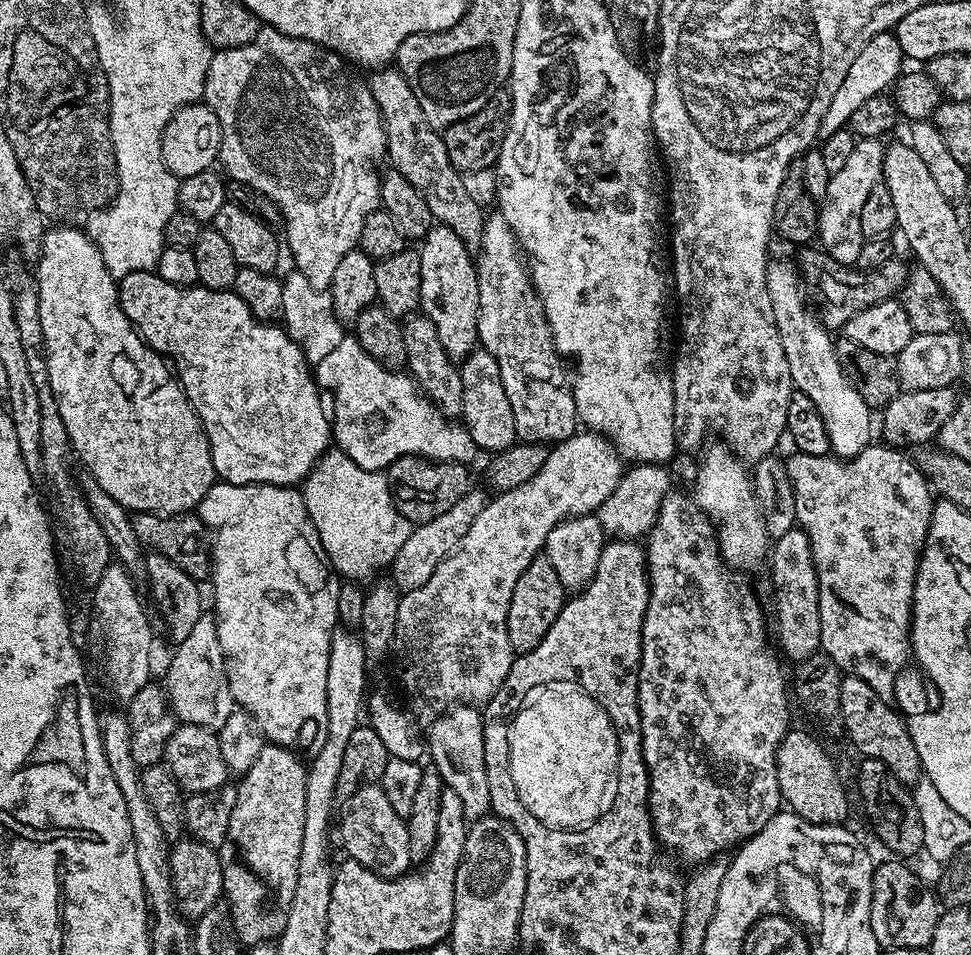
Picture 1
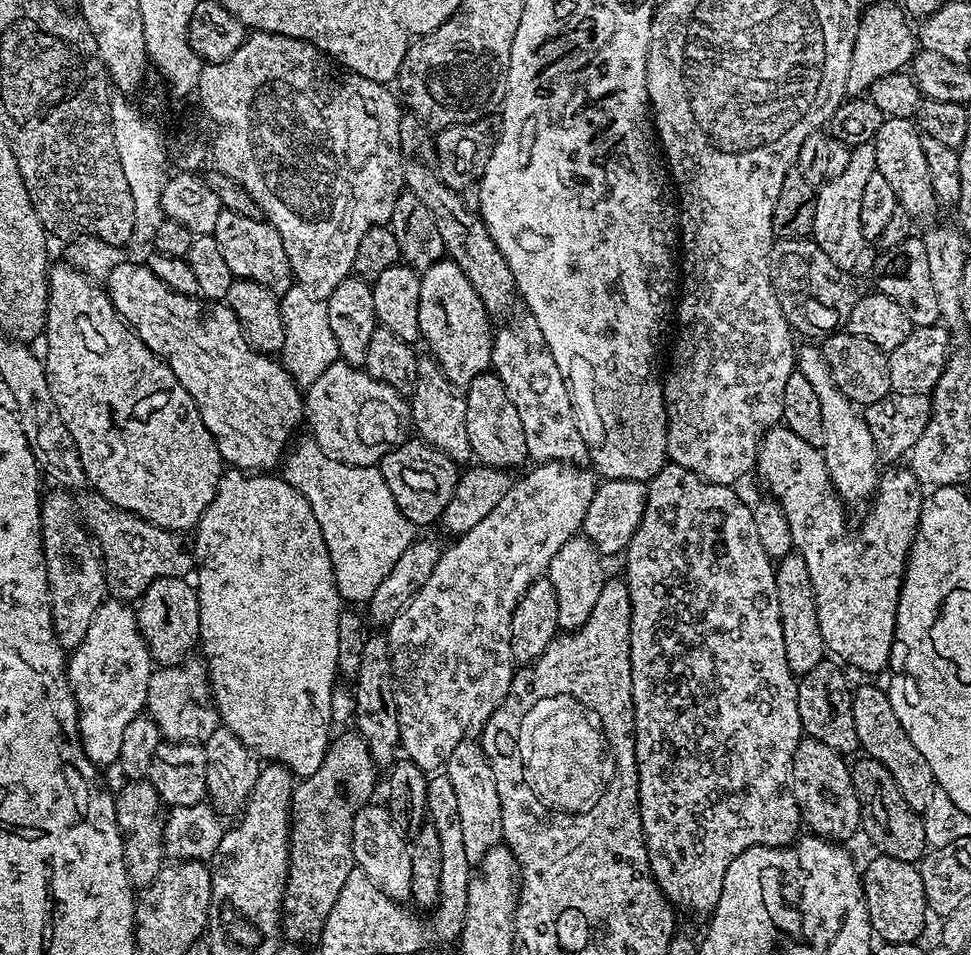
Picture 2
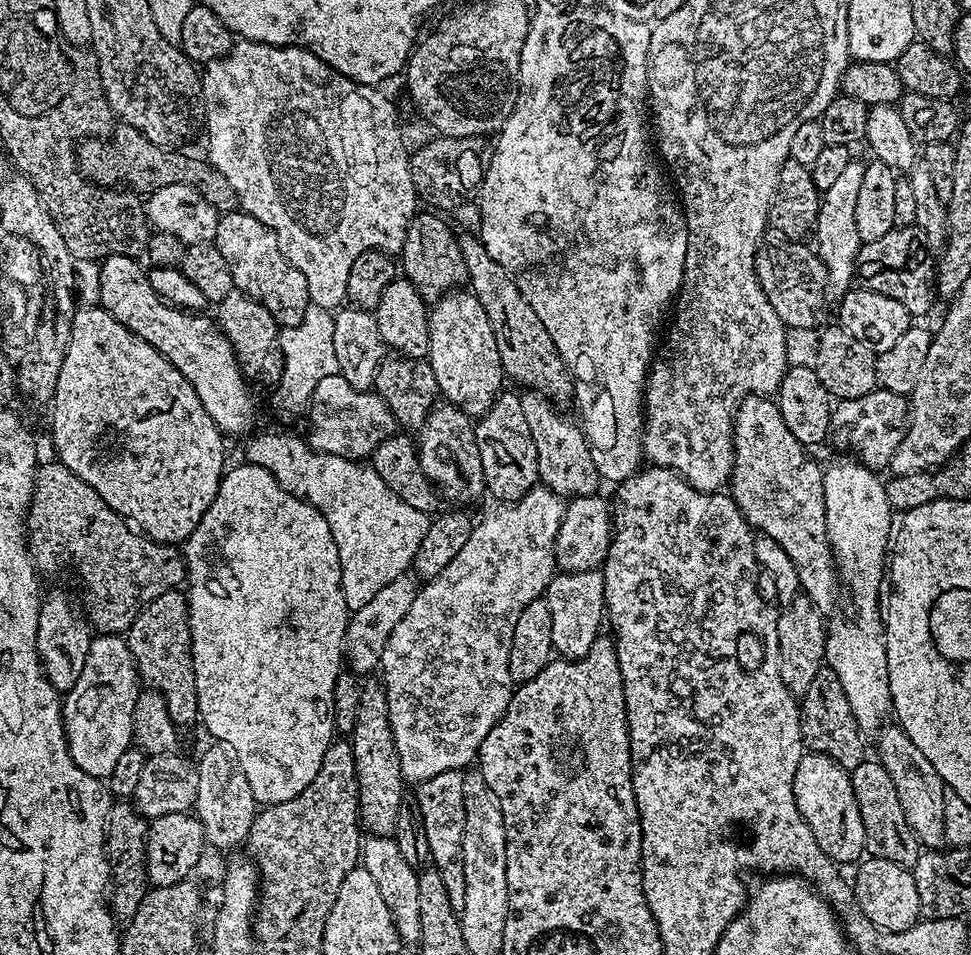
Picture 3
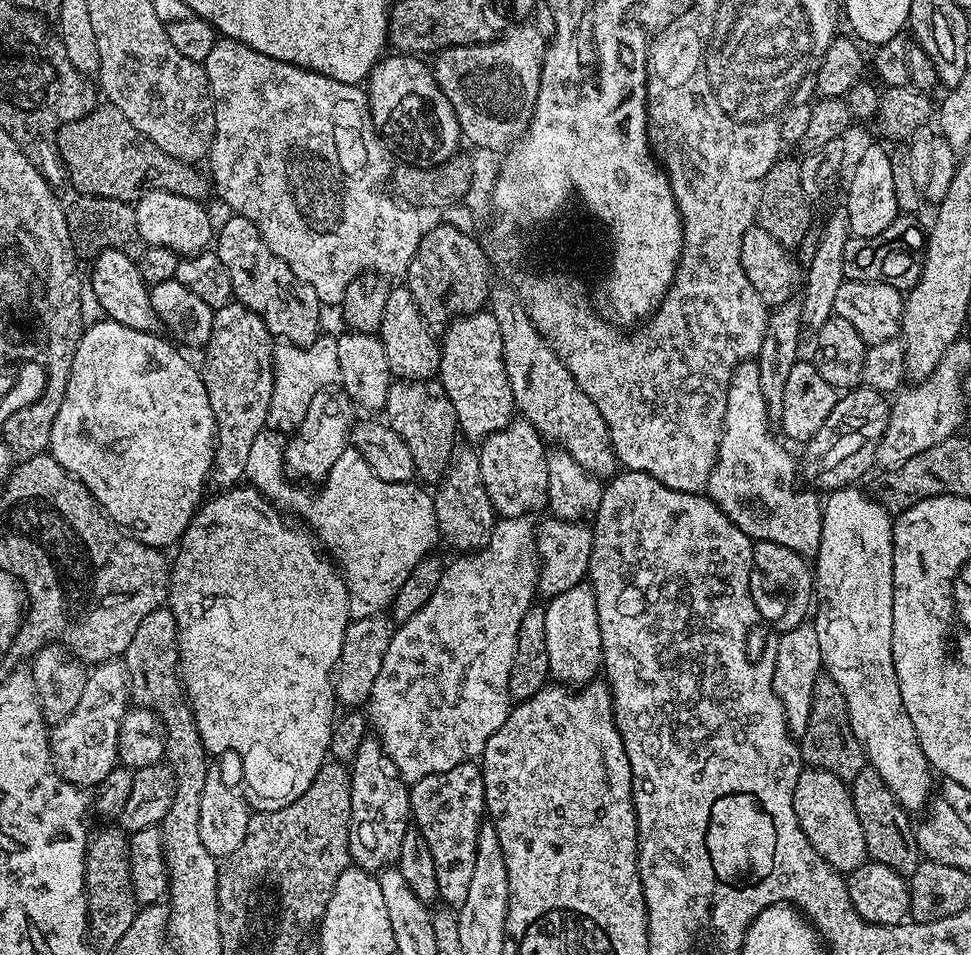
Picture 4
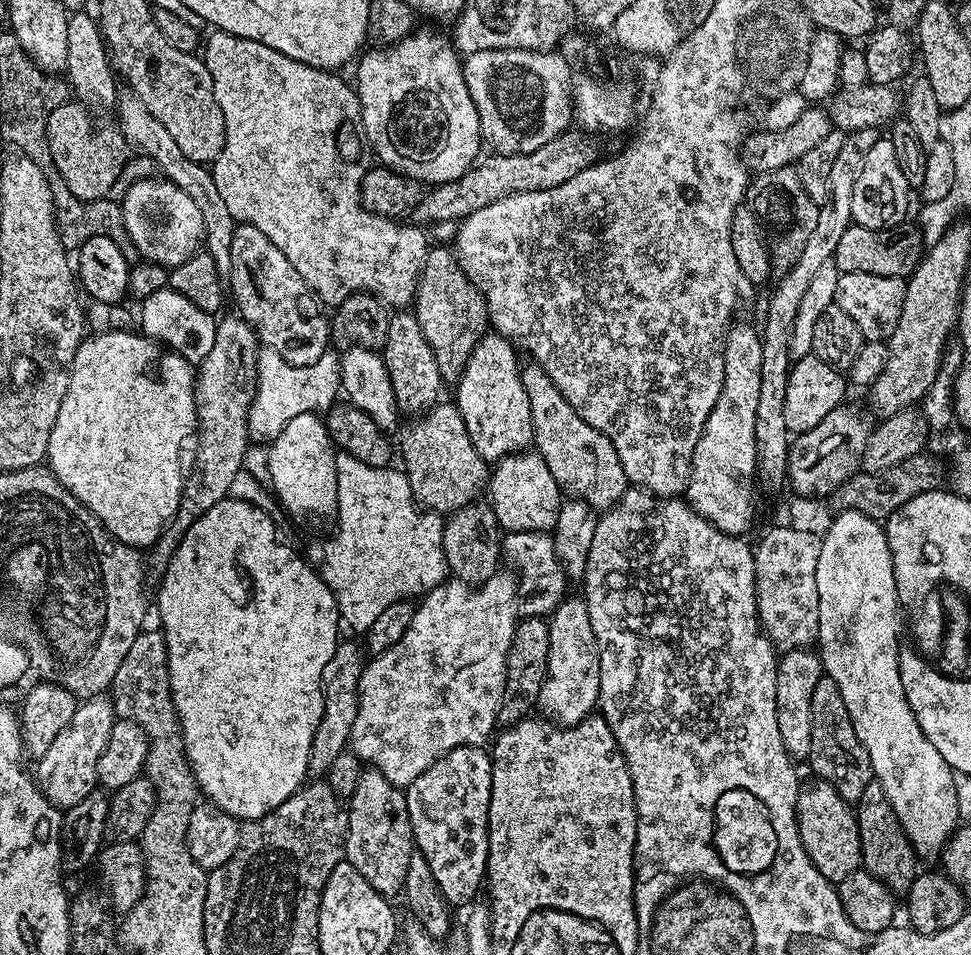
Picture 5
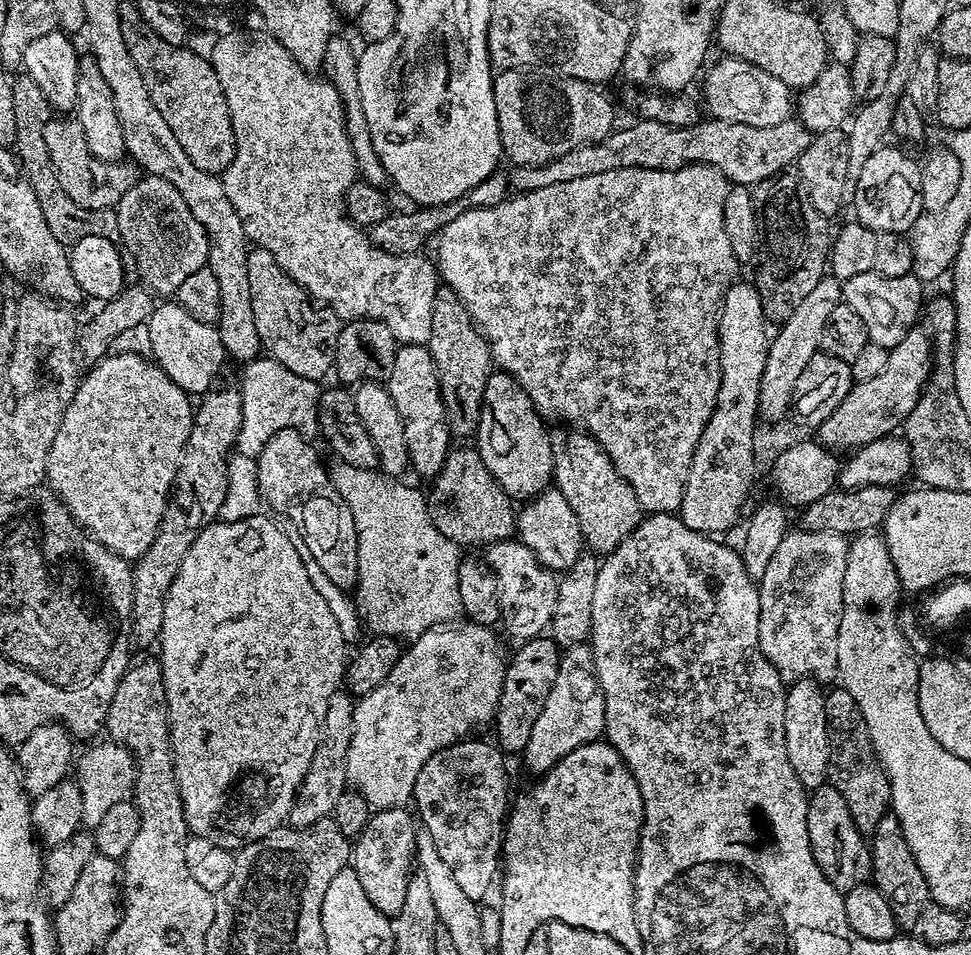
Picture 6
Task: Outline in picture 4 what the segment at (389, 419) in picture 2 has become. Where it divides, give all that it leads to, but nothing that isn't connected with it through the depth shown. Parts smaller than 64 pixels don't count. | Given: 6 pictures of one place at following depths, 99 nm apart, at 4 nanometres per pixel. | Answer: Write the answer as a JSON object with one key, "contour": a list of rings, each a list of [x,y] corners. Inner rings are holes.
{"contour":[[[325,390],[314,394],[305,420],[287,437],[284,445],[284,466],[289,476],[300,482],[323,482],[327,478],[334,462],[338,462],[338,454],[342,454],[349,443],[354,423],[352,411],[354,405],[343,390]]]}

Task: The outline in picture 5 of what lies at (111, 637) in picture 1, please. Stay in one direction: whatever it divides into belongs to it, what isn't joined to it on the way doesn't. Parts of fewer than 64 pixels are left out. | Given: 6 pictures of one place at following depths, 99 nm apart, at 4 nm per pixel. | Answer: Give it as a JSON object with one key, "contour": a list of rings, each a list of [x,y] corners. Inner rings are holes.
{"contour":[[[107,695],[89,696],[77,703],[74,718],[66,722],[66,730],[62,730],[62,734],[54,738],[50,750],[46,750],[46,754],[35,761],[35,779],[50,803],[61,810],[67,810],[78,806],[86,794],[98,787],[98,762],[110,742],[110,730],[117,719],[116,707]]]}

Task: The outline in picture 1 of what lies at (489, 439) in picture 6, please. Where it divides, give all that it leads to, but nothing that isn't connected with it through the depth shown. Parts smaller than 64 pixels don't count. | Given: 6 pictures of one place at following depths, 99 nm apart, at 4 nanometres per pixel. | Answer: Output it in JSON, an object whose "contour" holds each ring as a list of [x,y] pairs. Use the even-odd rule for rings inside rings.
{"contour":[[[436,224],[419,245],[422,262],[422,290],[419,311],[434,322],[438,339],[446,354],[454,362],[464,360],[476,351],[478,334],[478,278],[473,253],[464,245],[462,238],[445,224]]]}

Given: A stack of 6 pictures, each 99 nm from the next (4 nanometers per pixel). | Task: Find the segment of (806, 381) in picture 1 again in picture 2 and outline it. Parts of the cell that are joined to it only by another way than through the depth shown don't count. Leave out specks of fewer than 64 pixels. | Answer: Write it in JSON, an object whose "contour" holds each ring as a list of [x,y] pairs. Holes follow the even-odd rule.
{"contour":[[[812,342],[801,343],[796,350],[796,368],[814,386],[818,394],[818,402],[822,405],[822,430],[824,431],[824,461],[830,474],[830,482],[836,487],[845,505],[860,504],[863,500],[871,501],[876,495],[876,485],[880,483],[881,469],[876,469],[878,457],[874,438],[870,438],[870,430],[866,426],[863,415],[857,405],[838,390],[834,382],[834,374],[830,374],[830,366],[826,366],[826,358],[819,347]]]}

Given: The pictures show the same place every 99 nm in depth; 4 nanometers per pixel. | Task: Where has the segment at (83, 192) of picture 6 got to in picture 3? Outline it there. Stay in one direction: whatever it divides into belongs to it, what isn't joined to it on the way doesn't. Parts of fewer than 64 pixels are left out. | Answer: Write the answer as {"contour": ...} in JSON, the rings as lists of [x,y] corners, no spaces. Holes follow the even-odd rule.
{"contour":[[[121,123],[119,127],[112,140],[84,140],[75,149],[74,157],[80,163],[78,170],[93,184],[127,186],[140,194],[157,192],[162,186],[185,184],[198,190],[221,214],[240,208],[238,194],[234,194],[226,174],[220,173],[207,158],[199,160],[196,156],[187,156],[184,150],[158,146],[129,124]]]}

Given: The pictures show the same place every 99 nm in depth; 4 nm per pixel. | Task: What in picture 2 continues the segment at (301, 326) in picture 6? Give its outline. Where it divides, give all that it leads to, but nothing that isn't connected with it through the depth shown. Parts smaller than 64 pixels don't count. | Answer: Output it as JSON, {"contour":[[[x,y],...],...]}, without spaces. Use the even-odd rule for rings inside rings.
{"contour":[[[222,210],[218,214],[218,226],[214,226],[211,235],[216,237],[233,277],[258,282],[258,286],[266,286],[266,290],[277,294],[283,294],[293,287],[294,277],[290,258],[286,258],[286,246],[282,246],[278,230],[274,230],[267,220],[255,220]]]}

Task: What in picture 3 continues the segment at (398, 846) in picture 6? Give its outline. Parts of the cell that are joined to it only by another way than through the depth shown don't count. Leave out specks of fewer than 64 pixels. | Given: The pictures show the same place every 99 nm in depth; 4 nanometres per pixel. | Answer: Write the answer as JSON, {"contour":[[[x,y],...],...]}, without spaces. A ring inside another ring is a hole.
{"contour":[[[365,679],[360,690],[358,718],[355,719],[354,730],[350,735],[358,782],[358,819],[365,833],[392,836],[398,821],[399,808],[406,801],[406,781],[400,772],[394,746],[394,730],[390,730],[390,706],[386,702],[384,685],[379,679]]]}

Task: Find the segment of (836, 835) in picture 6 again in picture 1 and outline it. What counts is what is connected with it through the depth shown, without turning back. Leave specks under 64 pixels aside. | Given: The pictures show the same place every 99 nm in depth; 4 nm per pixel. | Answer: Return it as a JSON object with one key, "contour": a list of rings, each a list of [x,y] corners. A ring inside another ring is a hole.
{"contour":[[[789,730],[776,751],[780,799],[791,811],[815,824],[847,821],[848,792],[823,746],[808,732]]]}

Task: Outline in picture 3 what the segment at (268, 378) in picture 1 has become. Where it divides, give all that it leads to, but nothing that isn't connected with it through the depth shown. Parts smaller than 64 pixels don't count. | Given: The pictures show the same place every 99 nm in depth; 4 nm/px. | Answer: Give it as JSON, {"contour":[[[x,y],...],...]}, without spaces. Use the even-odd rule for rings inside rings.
{"contour":[[[108,256],[99,261],[100,265],[100,303],[99,307],[105,308],[113,318],[122,322],[126,330],[130,330],[138,338],[150,342],[158,354],[167,358],[173,366],[194,386],[206,414],[210,414],[213,422],[220,427],[225,437],[240,436],[243,432],[251,433],[257,427],[256,424],[256,400],[252,397],[253,389],[249,381],[244,379],[242,365],[236,360],[234,350],[226,338],[219,323],[211,315],[197,314],[187,310],[172,307],[167,304],[157,292],[154,286],[150,286],[145,265],[139,259],[131,256]]]}

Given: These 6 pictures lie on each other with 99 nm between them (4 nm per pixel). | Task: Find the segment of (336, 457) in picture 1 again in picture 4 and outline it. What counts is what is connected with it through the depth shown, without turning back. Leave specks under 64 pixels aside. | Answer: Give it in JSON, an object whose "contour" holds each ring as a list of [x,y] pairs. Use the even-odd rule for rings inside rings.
{"contour":[[[264,427],[255,435],[247,456],[244,480],[251,487],[257,488],[281,513],[293,512],[305,520],[303,523],[310,529],[311,535],[319,541],[323,551],[331,557],[344,577],[348,614],[352,620],[381,615],[391,605],[402,582],[410,578],[410,570],[414,570],[414,566],[418,566],[418,562],[422,562],[422,558],[435,549],[432,547],[435,546],[436,540],[438,544],[435,499],[429,493],[427,496],[422,489],[415,488],[415,483],[412,482],[382,482],[382,478],[378,478],[378,474],[374,474],[374,470],[366,466],[366,458],[362,458],[362,454],[358,454],[358,450],[351,446],[345,447],[344,452],[338,454],[338,462],[334,462],[330,474],[315,492],[312,489],[315,487],[305,486],[288,475],[284,466],[285,443],[285,437],[269,427]]]}

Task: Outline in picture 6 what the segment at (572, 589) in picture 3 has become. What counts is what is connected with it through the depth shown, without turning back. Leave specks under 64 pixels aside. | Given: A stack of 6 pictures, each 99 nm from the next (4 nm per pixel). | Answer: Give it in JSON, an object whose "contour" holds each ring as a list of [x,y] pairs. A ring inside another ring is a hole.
{"contour":[[[584,642],[570,643],[559,653],[552,685],[540,701],[540,708],[528,731],[522,747],[524,760],[530,767],[541,771],[580,744],[597,739],[603,730],[604,700],[600,697],[600,686],[596,683],[592,649]]]}

